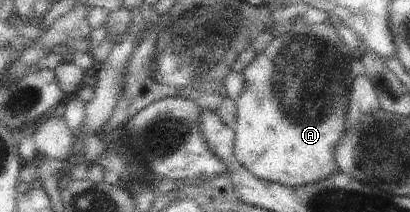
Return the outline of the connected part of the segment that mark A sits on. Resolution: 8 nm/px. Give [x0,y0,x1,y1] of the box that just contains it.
[236,19,354,187]

